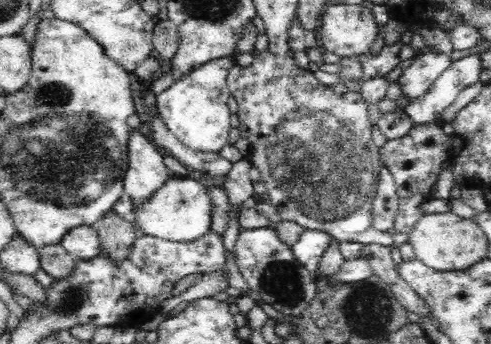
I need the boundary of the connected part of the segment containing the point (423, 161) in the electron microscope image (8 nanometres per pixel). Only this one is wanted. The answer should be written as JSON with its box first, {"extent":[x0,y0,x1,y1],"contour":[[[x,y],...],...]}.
{"extent":[379,120,453,234],"contour":[[[443,120],[425,125],[411,126],[409,133],[399,139],[387,139],[379,149],[380,161],[394,177],[400,200],[399,210],[394,221],[397,233],[409,234],[419,219],[425,215],[420,211],[421,204],[432,198],[433,188],[441,173],[441,166],[450,159],[449,151],[453,147],[452,135],[443,132]]]}

